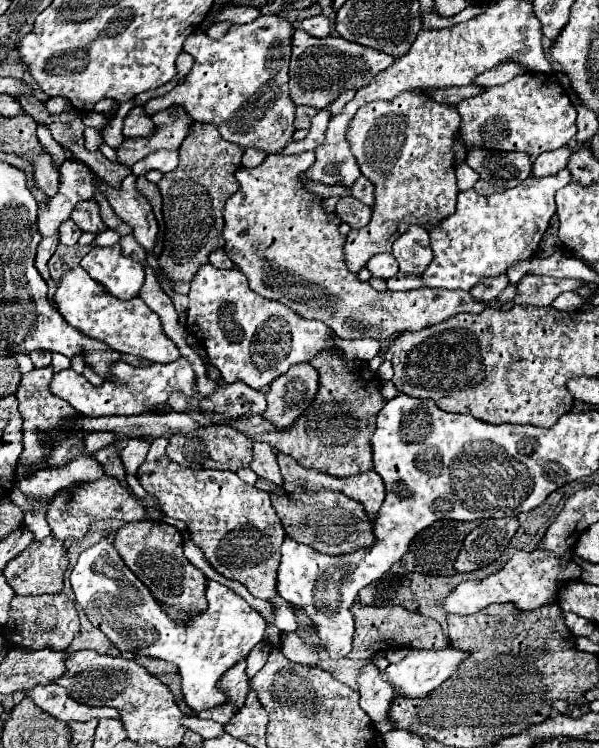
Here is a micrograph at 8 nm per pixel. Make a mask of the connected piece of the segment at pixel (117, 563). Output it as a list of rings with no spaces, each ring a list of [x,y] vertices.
[[[101,538],[79,556],[71,572],[71,586],[75,592],[75,602],[83,608],[91,624],[113,642],[115,648],[177,664],[183,680],[185,702],[193,714],[229,700],[225,690],[217,686],[221,676],[239,660],[249,656],[249,652],[263,640],[267,628],[267,620],[257,610],[253,610],[239,594],[213,580],[207,584],[207,612],[195,616],[187,624],[175,622],[155,602],[147,586],[119,558],[113,538]]]

